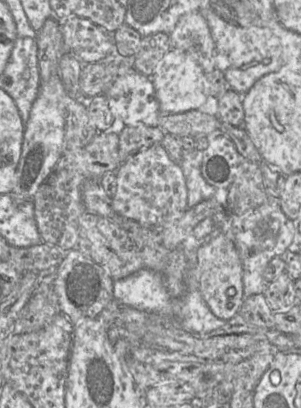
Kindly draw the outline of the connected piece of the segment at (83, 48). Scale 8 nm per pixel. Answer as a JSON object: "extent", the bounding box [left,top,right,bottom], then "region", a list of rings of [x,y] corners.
{"extent":[61,16,115,64],"region":[[[70,16],[61,25],[65,53],[73,54],[83,64],[90,64],[104,59],[115,51],[115,31],[109,31],[94,24],[90,19]]]}

